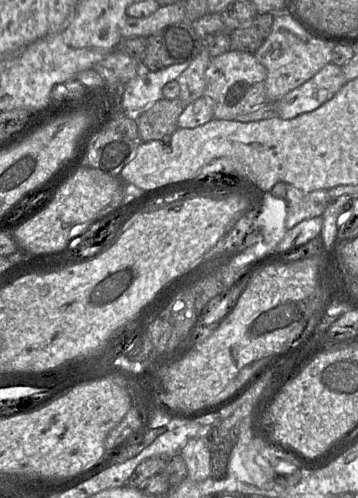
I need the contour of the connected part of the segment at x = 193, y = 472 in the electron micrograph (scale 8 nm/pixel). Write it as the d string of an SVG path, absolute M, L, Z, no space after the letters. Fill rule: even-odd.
M190 439L180 454L186 463L190 480L204 481L211 477L210 450L204 439Z

